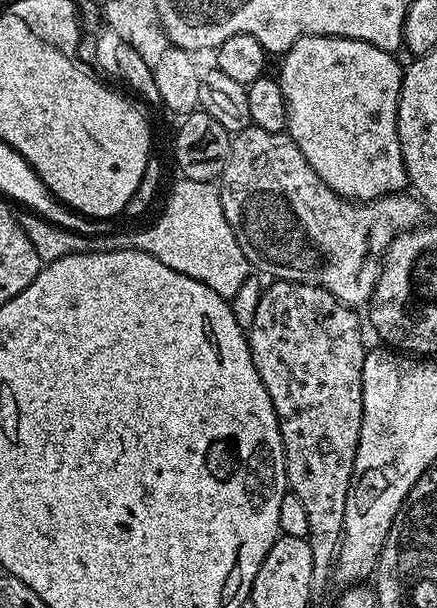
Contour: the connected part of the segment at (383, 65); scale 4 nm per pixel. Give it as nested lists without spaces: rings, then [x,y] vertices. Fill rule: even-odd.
[[[305,35],[284,52],[279,82],[289,110],[287,134],[299,145],[315,173],[344,199],[378,199],[406,190],[405,162],[397,128],[403,67],[397,64],[397,58],[396,54],[367,45],[367,41],[330,35]]]

